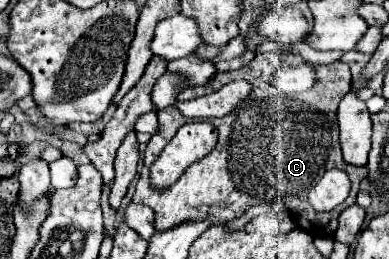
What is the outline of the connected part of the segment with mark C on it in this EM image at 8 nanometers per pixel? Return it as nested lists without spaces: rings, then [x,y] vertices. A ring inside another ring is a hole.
[[[272,53],[270,59],[266,55],[256,55],[246,67],[238,69],[238,71],[228,71],[228,73],[216,73],[204,87],[190,87],[190,89],[184,89],[182,95],[178,97],[178,101],[186,101],[186,99],[194,99],[198,97],[198,91],[200,89],[220,89],[222,85],[230,83],[230,81],[236,81],[236,79],[244,79],[252,85],[252,93],[246,97],[246,101],[242,101],[238,105],[238,109],[234,109],[232,113],[224,115],[222,119],[210,119],[210,123],[218,129],[218,145],[212,149],[210,155],[206,155],[204,159],[196,161],[192,167],[188,167],[188,171],[180,177],[178,183],[174,183],[168,191],[164,193],[154,193],[152,189],[148,189],[146,185],[150,185],[148,177],[150,177],[150,165],[156,161],[158,153],[170,143],[170,137],[176,135],[176,131],[190,119],[186,119],[176,105],[170,105],[162,111],[158,111],[158,119],[160,119],[160,129],[158,133],[150,139],[146,151],[144,151],[144,167],[140,171],[140,177],[138,177],[138,183],[136,183],[136,191],[132,195],[132,201],[134,203],[146,203],[152,211],[154,211],[154,227],[156,231],[168,231],[172,227],[176,227],[178,223],[186,223],[186,221],[202,221],[206,219],[210,225],[224,225],[224,223],[230,223],[232,219],[240,217],[248,207],[252,205],[260,205],[260,203],[274,203],[274,201],[284,201],[290,209],[290,213],[294,215],[296,223],[308,231],[312,237],[332,237],[336,233],[336,227],[338,227],[338,215],[356,203],[356,195],[358,195],[358,187],[360,187],[360,181],[368,175],[368,169],[366,167],[350,167],[344,163],[342,159],[342,151],[340,151],[340,141],[338,141],[338,125],[336,125],[336,109],[338,109],[338,103],[340,99],[350,91],[350,85],[352,85],[352,73],[350,73],[350,67],[342,61],[336,61],[336,63],[330,63],[330,65],[314,65],[316,73],[318,73],[318,81],[312,89],[300,93],[300,95],[284,95],[280,91],[276,91],[276,87],[272,87],[270,79],[272,79],[272,73],[278,65],[282,65],[286,59],[282,53]],[[328,169],[342,169],[348,173],[350,181],[352,181],[352,189],[350,189],[350,195],[348,199],[336,207],[334,211],[330,213],[316,213],[312,209],[312,205],[308,203],[308,189],[322,177],[324,171]]]

